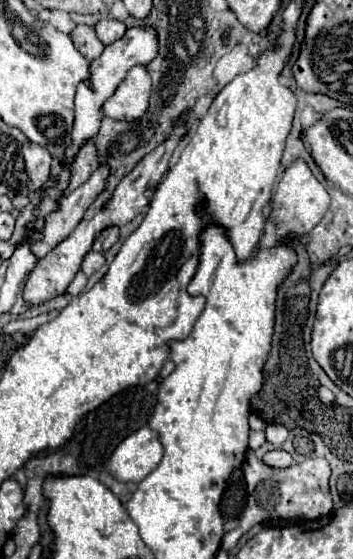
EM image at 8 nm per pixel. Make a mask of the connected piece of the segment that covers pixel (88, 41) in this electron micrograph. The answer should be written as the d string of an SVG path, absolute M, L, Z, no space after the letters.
M75 25L75 29L71 31L71 39L73 39L73 45L77 47L77 51L83 57L87 57L89 61L97 59L105 49L101 45L101 41L97 39L93 27L89 27L89 25Z

